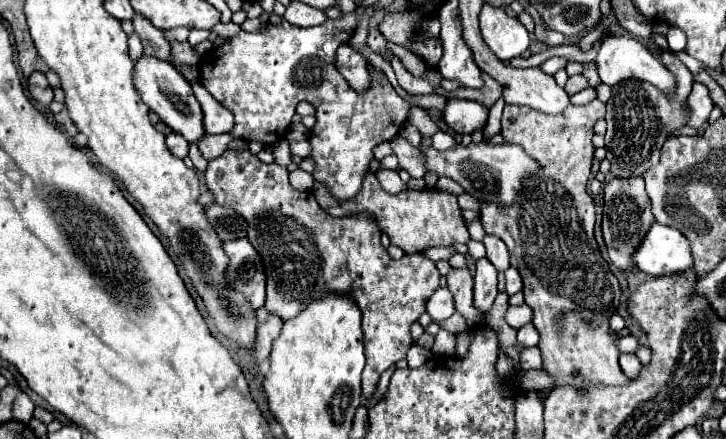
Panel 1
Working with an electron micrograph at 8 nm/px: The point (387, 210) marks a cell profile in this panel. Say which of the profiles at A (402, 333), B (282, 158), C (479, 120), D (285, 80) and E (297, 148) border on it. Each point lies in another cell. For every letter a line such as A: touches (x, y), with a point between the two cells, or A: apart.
A: touches (346, 215)
B: apart
C: apart
D: touches (336, 196)
E: apart

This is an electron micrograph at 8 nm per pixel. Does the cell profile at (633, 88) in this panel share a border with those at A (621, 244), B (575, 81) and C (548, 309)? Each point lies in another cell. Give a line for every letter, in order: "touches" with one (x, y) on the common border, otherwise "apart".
A: touches (629, 177)
B: apart
C: touches (605, 110)

